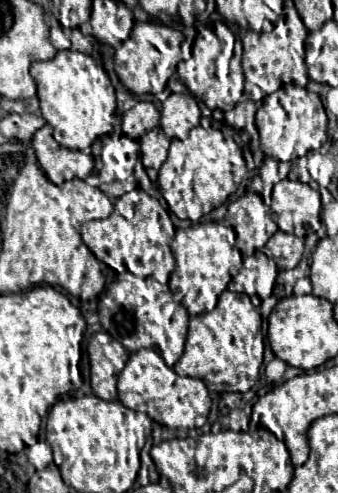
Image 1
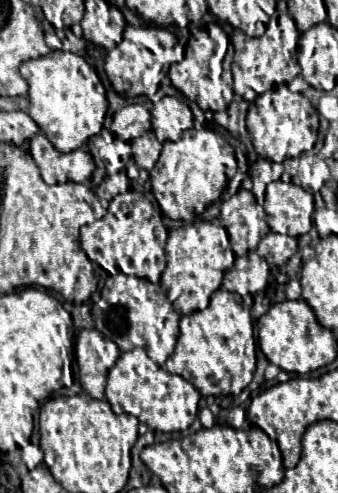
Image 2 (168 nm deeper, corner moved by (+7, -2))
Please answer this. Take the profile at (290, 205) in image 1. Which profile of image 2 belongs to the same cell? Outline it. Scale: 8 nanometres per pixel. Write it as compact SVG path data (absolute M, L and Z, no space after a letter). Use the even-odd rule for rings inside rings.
M272 181L265 192L264 210L274 233L300 237L310 231L314 215L314 199L308 191L294 183Z

